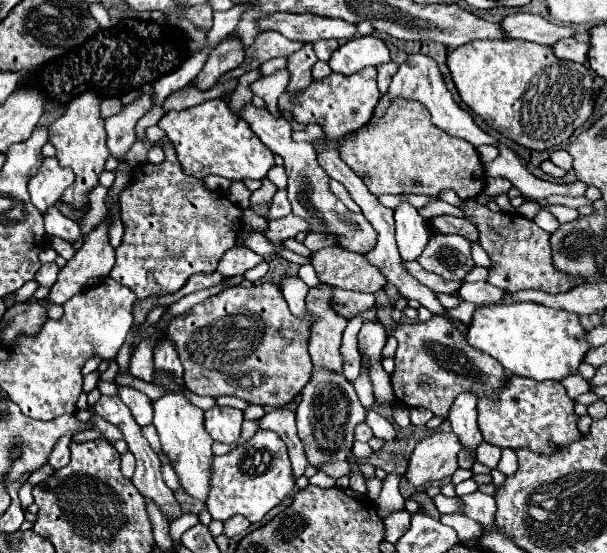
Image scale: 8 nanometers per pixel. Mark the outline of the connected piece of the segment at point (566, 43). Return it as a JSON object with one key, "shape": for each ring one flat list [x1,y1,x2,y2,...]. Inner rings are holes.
{"shape":[[563,38,563,40,553,44,553,52,561,60,571,60,571,62,585,64,587,62,589,44,587,42,579,42,577,38]]}

